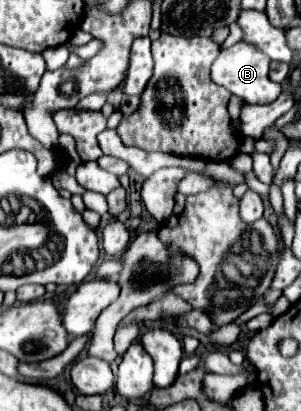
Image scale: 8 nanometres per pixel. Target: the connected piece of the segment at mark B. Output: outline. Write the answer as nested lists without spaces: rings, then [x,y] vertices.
[[[236,42],[232,48],[222,50],[216,62],[212,64],[212,80],[228,88],[232,94],[240,96],[246,104],[272,104],[280,96],[282,86],[268,78],[268,64],[270,58],[258,48],[246,42]]]

